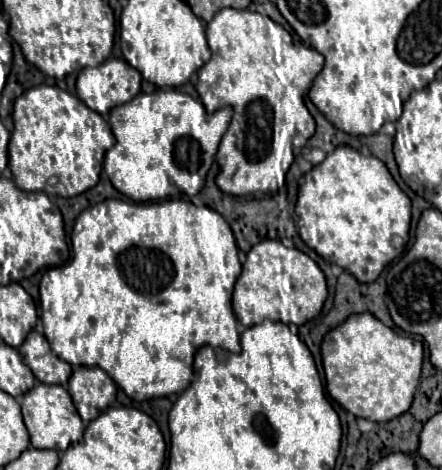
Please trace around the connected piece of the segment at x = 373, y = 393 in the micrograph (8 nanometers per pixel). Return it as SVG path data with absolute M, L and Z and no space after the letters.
M372 313L348 317L322 341L324 375L330 397L348 413L370 421L390 421L410 409L420 379L422 357L424 349L418 339L398 334Z

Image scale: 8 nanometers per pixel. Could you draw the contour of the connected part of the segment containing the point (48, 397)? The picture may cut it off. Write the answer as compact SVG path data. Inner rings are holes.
M46 383L34 385L22 399L22 417L30 433L30 443L36 449L64 451L70 443L80 441L84 431L84 423L76 413L70 393L62 385L46 385Z

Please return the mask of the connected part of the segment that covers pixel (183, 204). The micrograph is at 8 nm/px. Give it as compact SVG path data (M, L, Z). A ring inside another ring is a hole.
M108 199L94 207L84 209L72 229L72 259L66 265L52 267L42 275L40 281L40 307L42 307L42 325L44 337L50 343L50 349L62 361L68 361L72 367L100 367L104 369L134 401L144 401L152 397L164 397L172 393L182 393L192 383L192 363L194 353L204 345L222 347L226 351L240 351L240 335L236 329L236 317L232 313L232 287L240 275L238 247L226 219L208 206L196 206L184 199L166 199L154 203L132 203L124 199Z

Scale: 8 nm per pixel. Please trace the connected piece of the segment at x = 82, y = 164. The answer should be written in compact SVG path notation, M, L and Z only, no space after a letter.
M38 85L26 91L14 103L14 131L11 132L8 145L8 165L14 175L14 183L24 191L42 191L48 195L74 197L90 187L94 187L100 179L104 153L114 145L114 135L110 125L96 111L88 109L77 96L57 86Z

